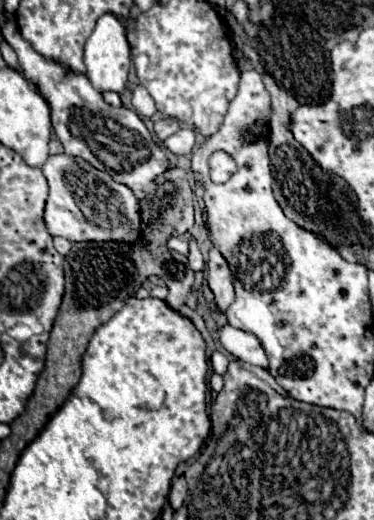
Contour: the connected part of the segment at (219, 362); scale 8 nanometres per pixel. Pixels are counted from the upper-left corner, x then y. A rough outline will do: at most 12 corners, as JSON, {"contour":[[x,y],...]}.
{"contour":[[214,351],[210,357],[214,373],[224,375],[228,367],[220,351]]}

